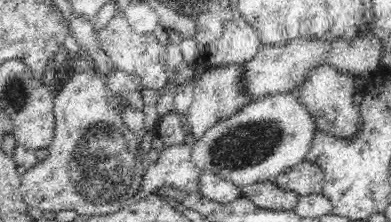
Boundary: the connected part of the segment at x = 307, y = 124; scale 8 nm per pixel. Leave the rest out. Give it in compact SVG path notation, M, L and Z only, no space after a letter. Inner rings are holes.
M297 90L264 96L249 103L238 115L213 126L192 145L192 163L202 172L214 172L243 187L270 181L304 162L317 130L308 108L300 103Z

